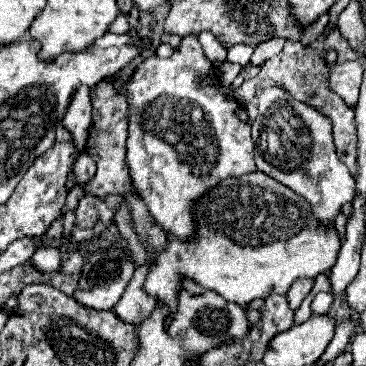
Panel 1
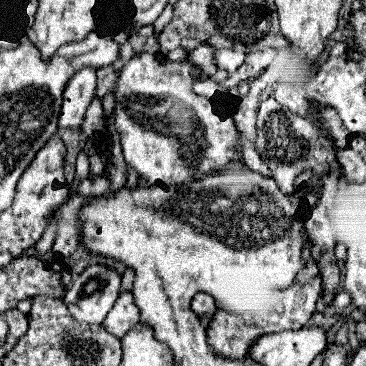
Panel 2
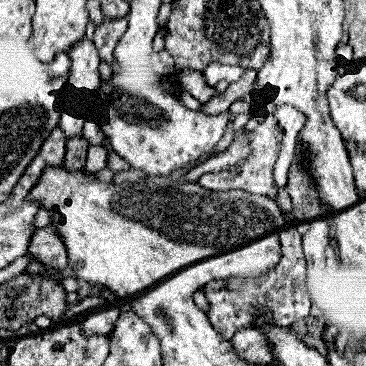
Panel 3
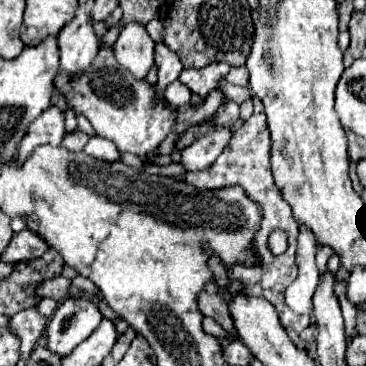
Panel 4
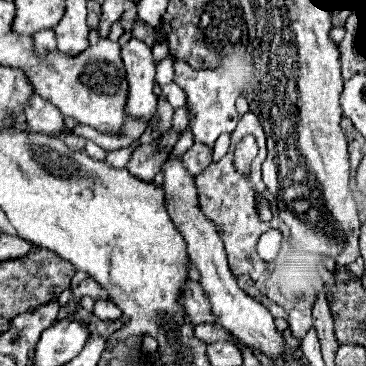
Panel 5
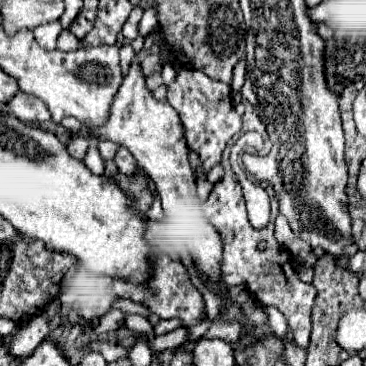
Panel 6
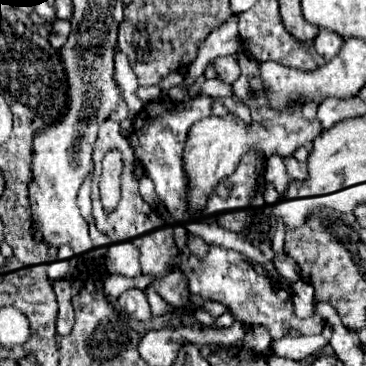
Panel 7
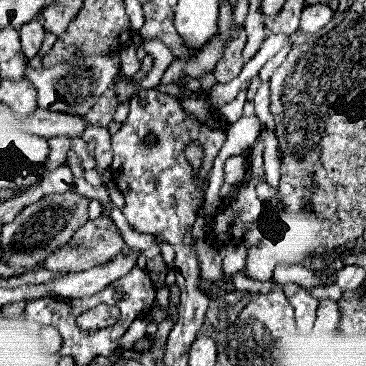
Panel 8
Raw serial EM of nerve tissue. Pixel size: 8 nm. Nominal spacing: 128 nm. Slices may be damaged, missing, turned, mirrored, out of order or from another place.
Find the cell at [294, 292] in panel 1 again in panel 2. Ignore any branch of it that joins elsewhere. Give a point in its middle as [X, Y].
[312, 271]

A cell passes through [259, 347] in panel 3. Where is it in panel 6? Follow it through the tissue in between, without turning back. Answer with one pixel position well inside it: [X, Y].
[215, 358]

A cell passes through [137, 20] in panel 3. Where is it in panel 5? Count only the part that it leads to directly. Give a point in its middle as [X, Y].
[139, 59]

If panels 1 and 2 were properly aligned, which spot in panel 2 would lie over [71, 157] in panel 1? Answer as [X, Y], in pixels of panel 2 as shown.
[71, 157]

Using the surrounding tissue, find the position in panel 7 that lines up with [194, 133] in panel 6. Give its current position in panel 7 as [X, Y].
[174, 141]

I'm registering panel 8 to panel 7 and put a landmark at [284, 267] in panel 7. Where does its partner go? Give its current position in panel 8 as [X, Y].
[79, 274]

